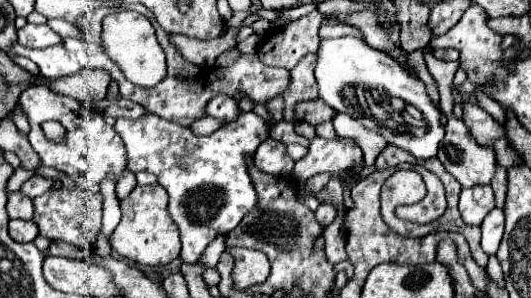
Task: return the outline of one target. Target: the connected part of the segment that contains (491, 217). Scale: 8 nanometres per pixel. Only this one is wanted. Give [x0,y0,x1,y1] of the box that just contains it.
[481,208,503,254]

